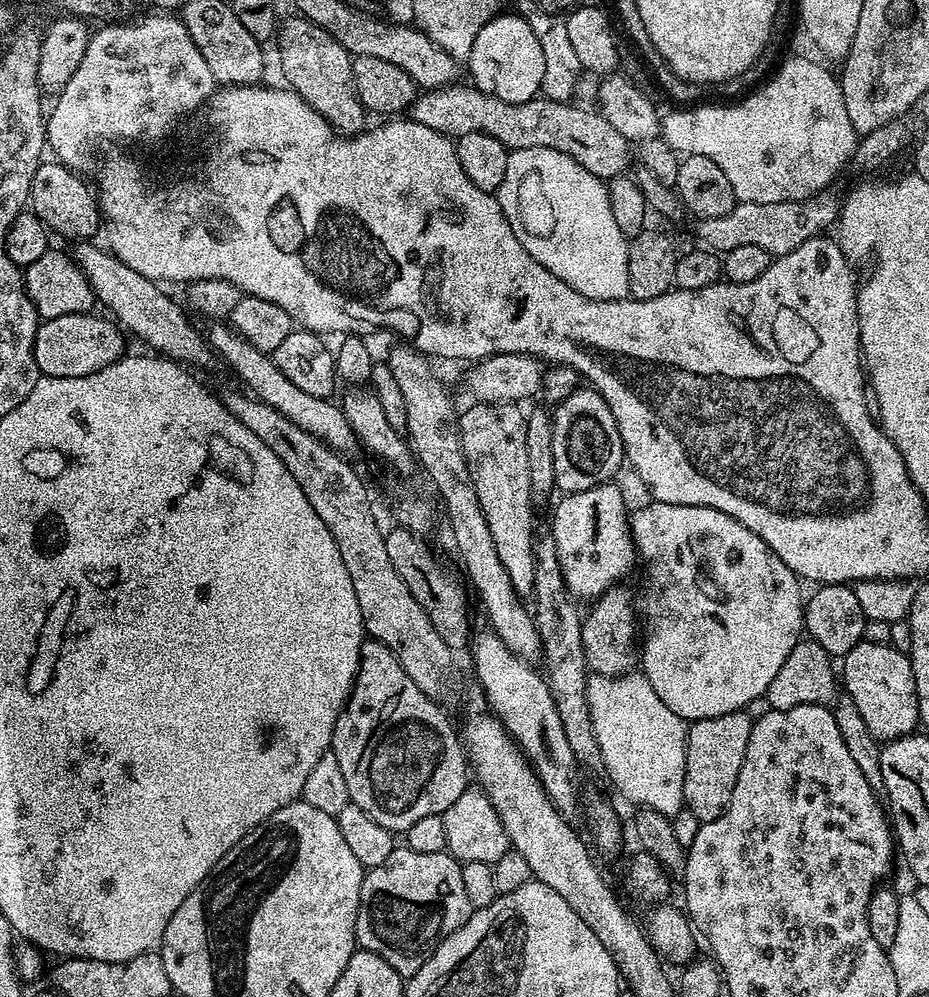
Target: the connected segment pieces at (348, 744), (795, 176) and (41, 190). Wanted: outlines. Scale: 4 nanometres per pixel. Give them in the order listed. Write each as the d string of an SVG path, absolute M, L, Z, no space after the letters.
M365 639L360 647L356 683L334 726L330 751L338 758L338 766L342 766L349 801L362 806L374 822L386 826L393 834L407 832L414 822L422 818L441 815L458 798L458 794L470 786L466 749L444 712L447 711L441 705L414 686L414 678L402 670L398 658L385 644Z
M796 56L782 64L766 82L739 102L720 102L724 104L716 104L713 108L684 106L679 109L681 112L672 112L662 120L662 139L677 154L710 158L710 162L717 164L722 174L726 174L741 204L806 200L825 191L831 185L828 183L843 170L844 164L846 168L856 153L858 133L850 122L850 114L846 114L837 73L804 56Z
M42 162L38 170L34 170L34 182L30 182L28 204L30 210L44 223L49 233L65 236L71 242L88 242L95 232L102 228L100 206L95 191L88 189L83 175L77 174L59 162Z

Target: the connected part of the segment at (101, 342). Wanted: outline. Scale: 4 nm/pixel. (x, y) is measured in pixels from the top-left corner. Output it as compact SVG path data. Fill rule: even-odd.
M79 312L37 323L34 362L41 376L82 378L110 366L125 355L125 333L111 319L96 315Z

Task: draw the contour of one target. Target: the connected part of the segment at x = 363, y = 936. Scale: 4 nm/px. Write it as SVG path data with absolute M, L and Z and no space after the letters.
M407 846L393 847L390 858L386 858L386 862L382 862L382 866L374 866L367 869L362 882L362 894L360 895L360 905L358 906L358 918L356 919L356 942L363 951L373 952L382 958L386 958L386 962L390 962L390 966L394 966L394 970L402 978L410 978L417 970L423 966L430 958L430 954L434 954L437 946L447 938L450 934L454 934L454 930L458 930L463 926L469 916L472 915L474 909L470 906L470 898L466 898L466 889L462 887L462 870L460 869L461 861L455 856L449 856L447 851L438 854L418 854L418 850L410 850Z

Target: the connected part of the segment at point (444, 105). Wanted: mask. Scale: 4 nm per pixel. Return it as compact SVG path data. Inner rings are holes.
M460 82L449 84L443 88L429 88L417 95L416 101L410 109L410 118L422 126L430 126L430 130L440 132L446 137L455 138L462 134L490 134L490 138L498 138L509 150L517 148L549 148L558 150L574 158L590 174L594 174L600 180L609 182L616 176L625 175L628 164L629 140L614 130L606 118L599 111L587 112L584 108L575 108L572 104L563 104L560 100L544 100L537 98L530 102L502 102L502 98L494 98L475 86L463 88Z

